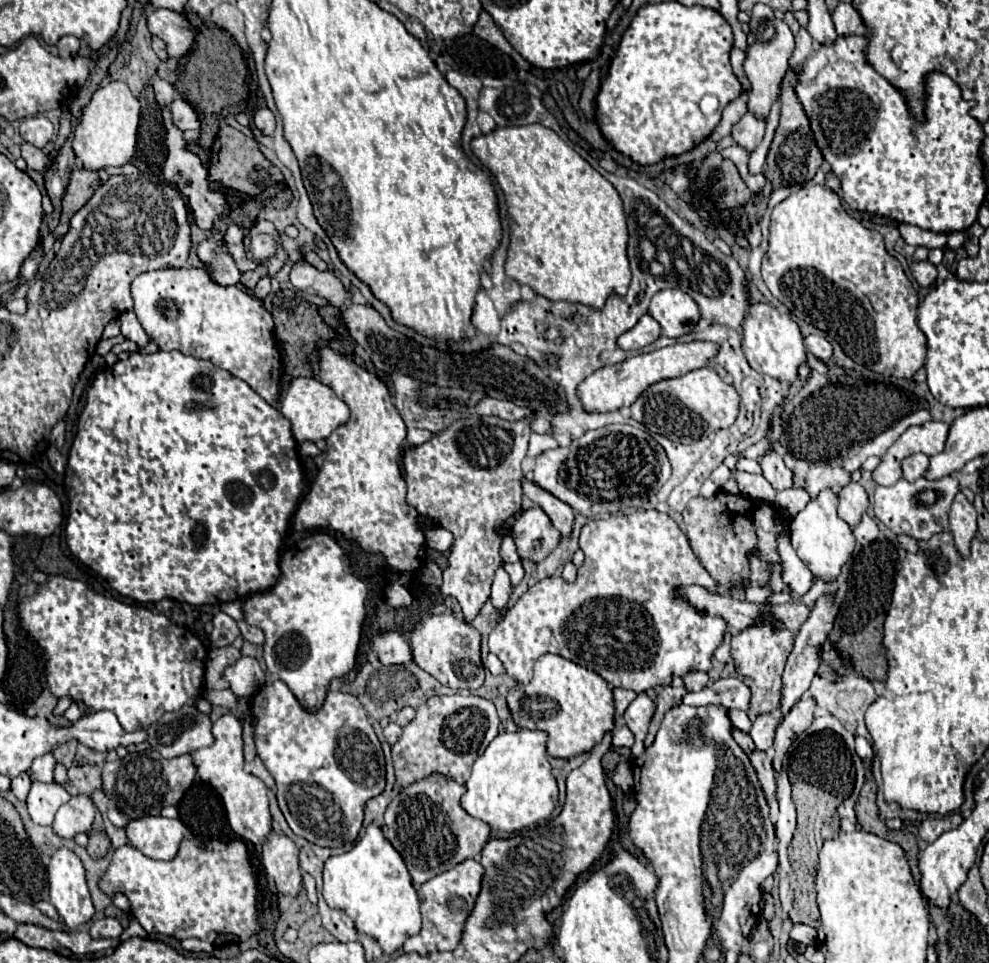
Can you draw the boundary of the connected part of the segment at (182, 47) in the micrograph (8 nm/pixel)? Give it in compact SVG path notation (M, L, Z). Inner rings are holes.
M152 10L148 18L148 30L162 38L166 44L166 52L170 58L182 58L188 54L190 46L194 44L194 26L186 20L184 14L172 10Z

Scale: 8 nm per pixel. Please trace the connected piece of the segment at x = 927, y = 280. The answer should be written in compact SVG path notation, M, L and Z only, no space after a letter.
M916 262L916 264L910 264L912 268L912 274L916 278L916 282L922 286L922 288L930 288L934 282L936 282L936 266L930 264L930 262Z

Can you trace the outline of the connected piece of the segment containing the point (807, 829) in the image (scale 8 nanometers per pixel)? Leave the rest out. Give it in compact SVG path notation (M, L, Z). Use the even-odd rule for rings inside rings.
M836 722L832 726L828 724L820 732L808 734L796 746L796 750L790 754L790 758L784 759L784 771L787 770L787 766L788 778L790 778L790 800L795 805L797 827L794 828L795 832L792 832L793 839L790 840L789 850L786 848L786 856L782 854L782 860L780 860L780 866L778 866L778 872L780 872L778 874L779 898L782 898L781 906L790 908L790 902L794 899L794 907L792 906L791 911L788 910L786 916L782 912L782 917L783 919L790 917L794 924L803 923L818 928L821 925L820 912L818 906L816 906L815 890L818 854L824 840L830 840L830 838L838 836L840 816L836 812L836 806L844 798L848 798L852 794L854 784L856 784L856 770L860 768L862 774L864 774L864 768L862 768L862 760L854 752L854 736L850 734L850 738L848 738L846 728L838 726ZM788 862L791 864L788 864ZM790 868L793 868L798 883L798 890L794 890L794 898L792 898L793 893L790 890ZM780 876L782 876L782 880L780 880Z

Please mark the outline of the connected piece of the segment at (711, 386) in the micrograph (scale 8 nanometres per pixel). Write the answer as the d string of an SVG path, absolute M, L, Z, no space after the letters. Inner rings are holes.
M710 368L690 370L672 380L660 380L646 388L630 406L632 418L644 424L650 432L662 434L680 444L692 444L702 436L728 428L738 416L740 396L734 386L722 382L722 378Z

